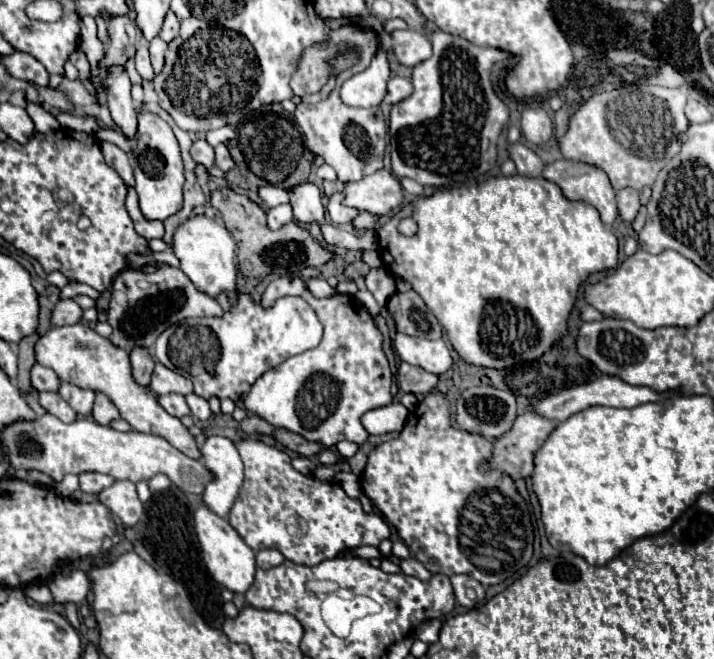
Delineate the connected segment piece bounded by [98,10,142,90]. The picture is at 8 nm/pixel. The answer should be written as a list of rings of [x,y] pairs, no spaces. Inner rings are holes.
[[[102,10],[100,16],[104,18],[104,22],[108,26],[108,38],[110,38],[102,60],[98,62],[100,84],[106,90],[106,82],[104,82],[106,72],[112,66],[124,66],[126,68],[126,62],[136,56],[136,52],[142,44],[142,30],[128,16],[112,16],[106,10]]]

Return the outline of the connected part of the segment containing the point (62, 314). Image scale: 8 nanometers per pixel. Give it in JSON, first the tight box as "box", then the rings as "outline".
{"box":[50,300,82,326],"outline":[[[60,300],[54,310],[52,310],[52,318],[50,324],[54,326],[64,326],[64,324],[76,324],[82,318],[82,308],[74,302],[74,300]]]}

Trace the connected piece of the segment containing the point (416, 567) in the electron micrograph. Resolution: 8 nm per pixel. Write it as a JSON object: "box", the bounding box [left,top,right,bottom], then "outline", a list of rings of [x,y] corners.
{"box":[390,556,432,582],"outline":[[[392,556],[390,560],[394,560],[396,564],[400,564],[402,566],[402,572],[408,574],[408,576],[414,576],[414,578],[418,578],[422,582],[426,582],[426,580],[432,578],[432,574],[418,560],[414,560],[414,558],[410,558],[410,560],[398,560],[396,556]]]}

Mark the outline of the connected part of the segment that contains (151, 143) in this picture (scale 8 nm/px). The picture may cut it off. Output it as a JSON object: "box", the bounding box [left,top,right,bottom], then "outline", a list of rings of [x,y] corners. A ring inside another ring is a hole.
{"box":[134,110,184,220],"outline":[[[138,110],[138,138],[136,138],[136,154],[140,162],[134,162],[134,178],[136,192],[140,200],[140,210],[148,220],[166,220],[182,206],[182,186],[184,186],[184,164],[180,158],[178,140],[158,114],[148,114]]]}

